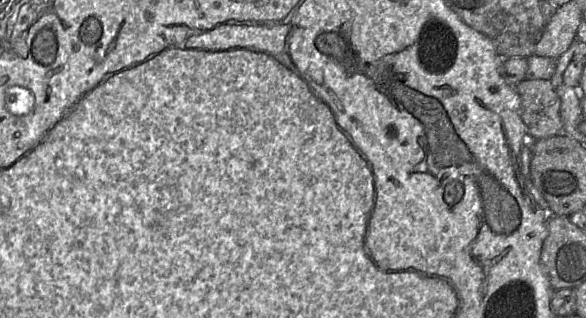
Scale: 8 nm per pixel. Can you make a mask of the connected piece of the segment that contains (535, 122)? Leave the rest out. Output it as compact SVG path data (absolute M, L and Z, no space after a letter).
M523 79L515 85L521 99L521 119L527 127L527 140L539 140L563 132L560 98L547 79Z

